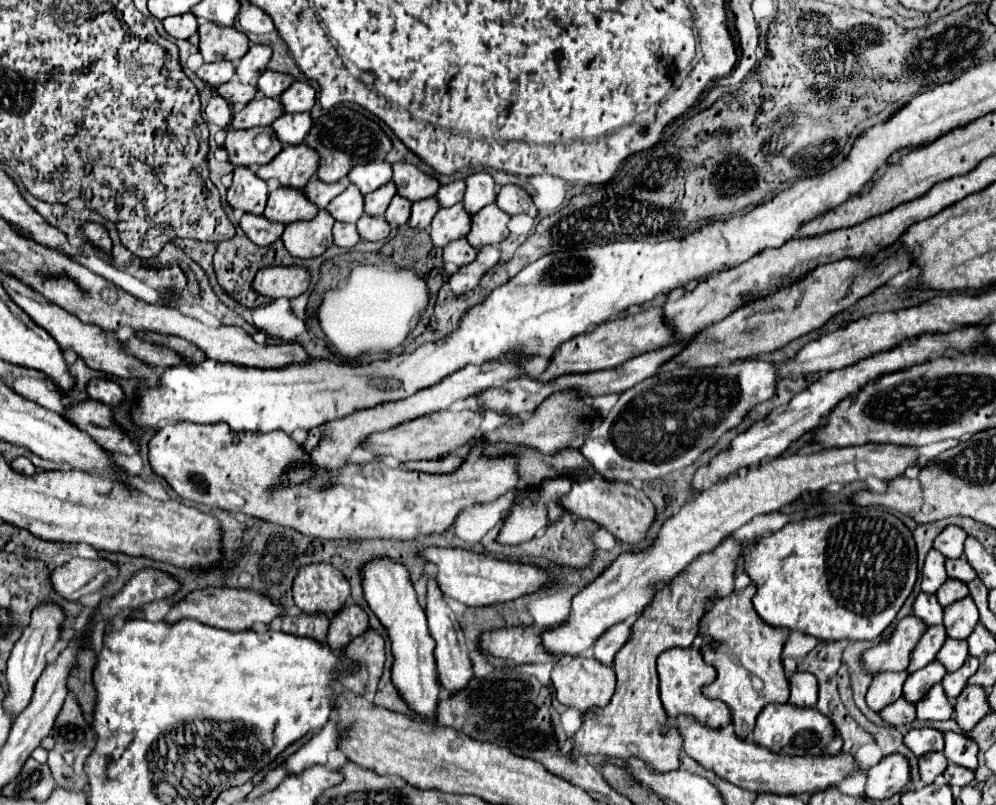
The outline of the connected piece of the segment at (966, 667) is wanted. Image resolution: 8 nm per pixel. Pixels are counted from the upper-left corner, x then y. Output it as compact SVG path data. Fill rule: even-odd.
M968 656L966 658L966 664L962 664L962 668L958 668L958 672L948 672L944 676L942 686L944 686L944 692L946 692L948 698L956 698L964 690L964 686L968 684L968 678L976 672L978 664L980 664L978 658Z

